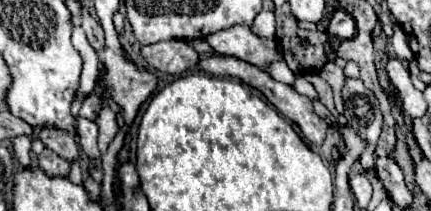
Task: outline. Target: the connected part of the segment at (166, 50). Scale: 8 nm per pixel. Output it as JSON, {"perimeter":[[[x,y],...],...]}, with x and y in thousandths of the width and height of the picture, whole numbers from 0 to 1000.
{"perimeter":[[[369,194],[360,213],[327,213],[327,270],[364,336],[420,355],[448,327],[462,289],[462,261],[429,194]]]}

